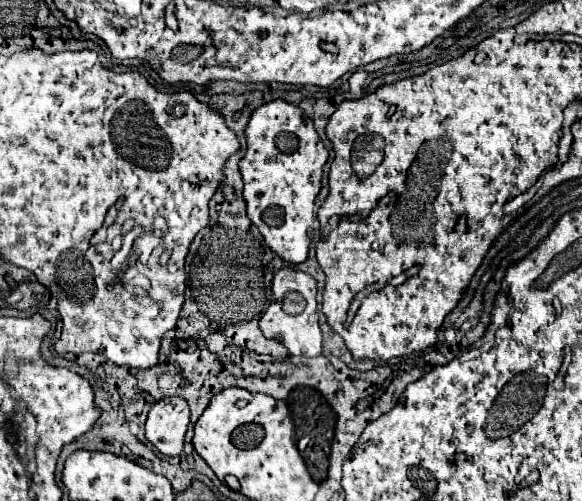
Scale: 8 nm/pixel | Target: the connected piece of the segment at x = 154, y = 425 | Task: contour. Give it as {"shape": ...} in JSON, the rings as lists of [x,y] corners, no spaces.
{"shape":[[[164,397],[148,413],[146,439],[164,455],[180,455],[188,423],[190,411],[186,399]]]}

